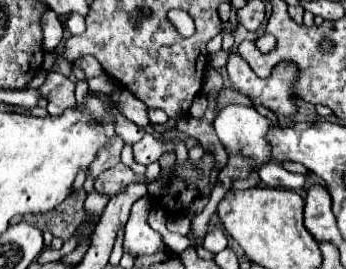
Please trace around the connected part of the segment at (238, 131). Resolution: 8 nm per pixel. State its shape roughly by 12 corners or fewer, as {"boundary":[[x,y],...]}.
{"boundary":[[228,105],[214,119],[228,163],[210,203],[192,219],[196,245],[234,179],[272,161],[268,121],[254,107]]}

